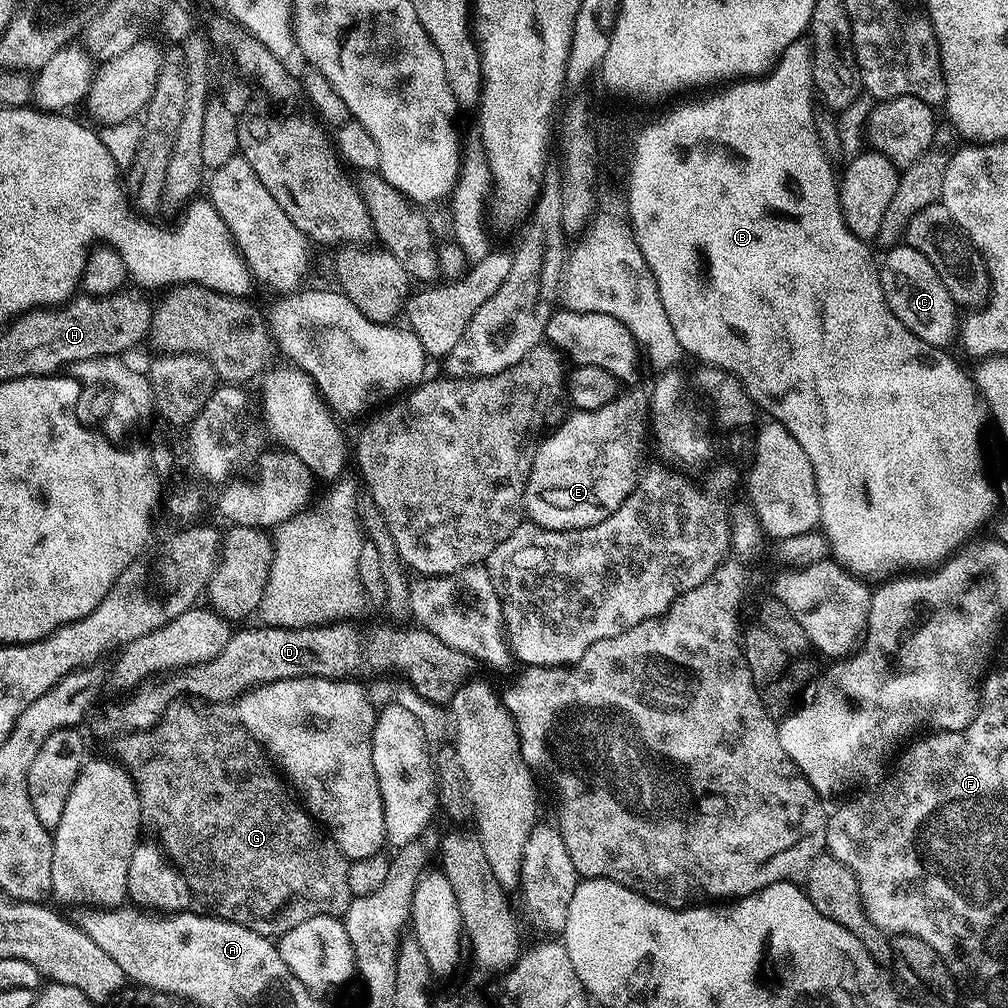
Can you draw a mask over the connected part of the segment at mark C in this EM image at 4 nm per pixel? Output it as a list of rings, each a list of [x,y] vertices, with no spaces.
[[[892,246],[879,261],[880,281],[886,294],[886,302],[890,310],[922,342],[931,344],[933,348],[943,349],[953,343],[958,332],[958,305],[953,300],[950,290],[942,286],[942,278],[938,278],[938,270],[926,262],[926,258],[918,250],[907,246]]]

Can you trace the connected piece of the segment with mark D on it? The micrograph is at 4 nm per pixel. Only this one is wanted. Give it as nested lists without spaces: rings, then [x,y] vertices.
[[[347,620],[312,628],[258,624],[256,628],[237,629],[216,658],[170,672],[163,677],[164,686],[156,684],[152,678],[143,680],[126,700],[110,703],[98,728],[102,733],[114,733],[114,736],[152,729],[170,707],[169,701],[164,700],[166,694],[172,702],[188,694],[214,704],[233,703],[251,688],[298,677],[347,680],[359,677],[358,674],[380,676],[403,671],[405,683],[426,701],[441,706],[449,703],[456,684],[469,677],[470,658],[464,652],[447,646],[446,642],[424,628],[387,623],[358,626],[358,623]]]

